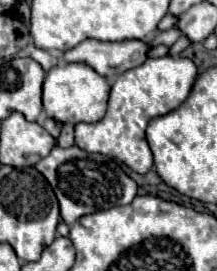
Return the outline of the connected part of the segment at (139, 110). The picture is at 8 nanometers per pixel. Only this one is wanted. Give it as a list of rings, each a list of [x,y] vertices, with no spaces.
[[[161,57],[147,59],[141,67],[129,69],[119,75],[115,81],[115,89],[109,93],[109,107],[101,121],[97,123],[77,123],[75,125],[75,145],[89,151],[109,155],[119,159],[135,173],[149,173],[153,167],[153,155],[145,141],[145,127],[153,117],[165,115],[179,105],[185,103],[193,89],[193,81],[197,79],[197,67],[191,59],[183,57]]]

